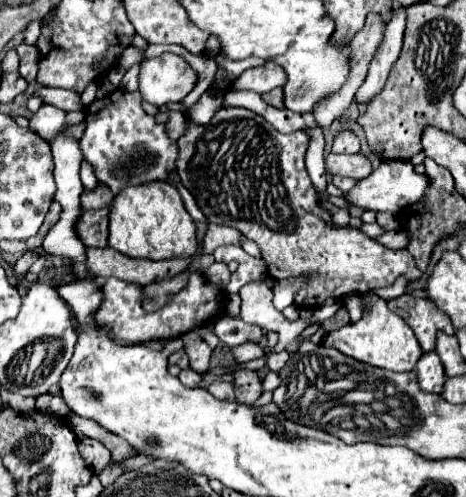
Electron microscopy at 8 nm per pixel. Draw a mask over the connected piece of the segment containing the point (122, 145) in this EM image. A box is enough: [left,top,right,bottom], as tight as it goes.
[80,90,176,194]

